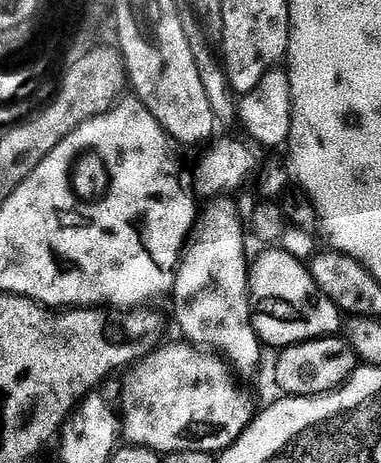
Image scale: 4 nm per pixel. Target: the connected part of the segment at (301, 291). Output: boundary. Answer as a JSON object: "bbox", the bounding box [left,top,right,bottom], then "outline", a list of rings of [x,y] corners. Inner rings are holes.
{"bbox":[248,247,341,350],"outline":[[[268,247],[260,258],[253,260],[248,274],[248,292],[254,302],[252,325],[256,336],[265,346],[276,345],[277,350],[297,345],[315,337],[333,336],[341,328],[340,309],[314,283],[312,270],[292,253],[280,247]]]}

